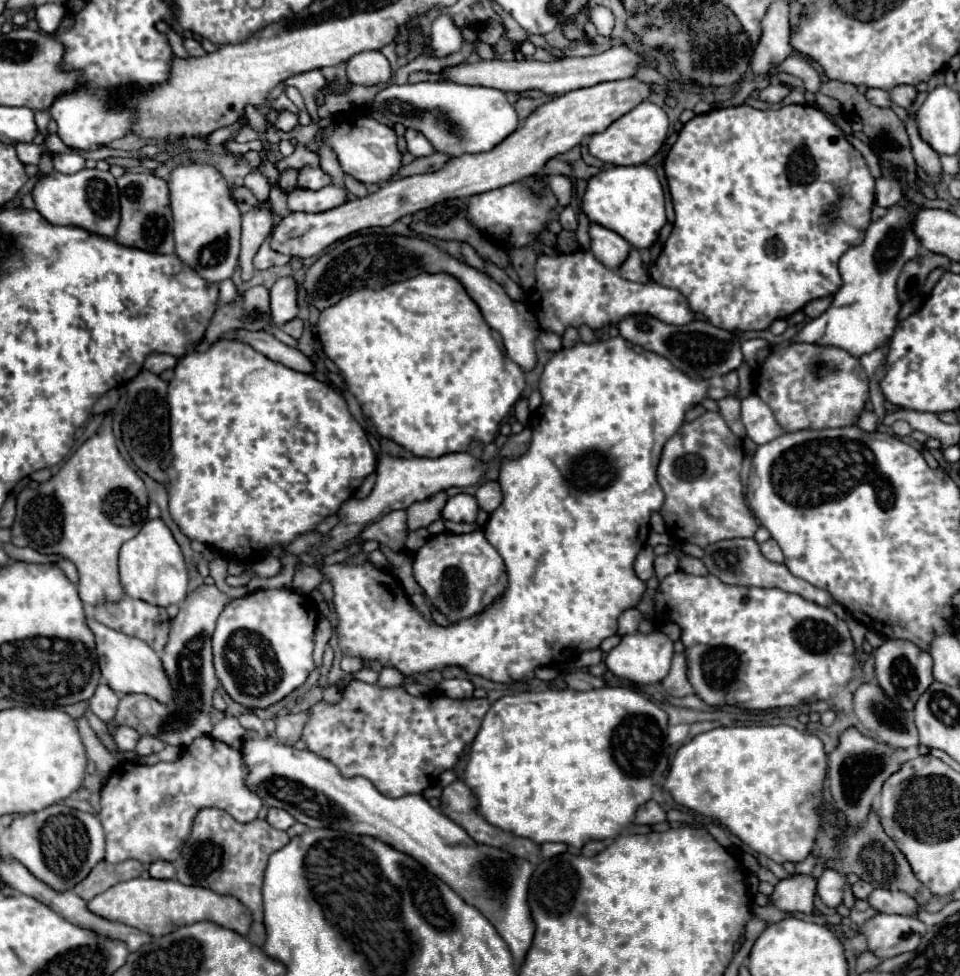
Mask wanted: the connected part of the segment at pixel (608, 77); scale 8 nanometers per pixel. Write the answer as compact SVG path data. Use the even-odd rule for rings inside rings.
M616 45L610 47L608 51L592 57L562 57L550 63L540 63L540 61L504 61L504 59L492 59L492 61L476 61L476 63L458 63L452 67L446 67L440 71L440 79L460 83L460 85L484 85L484 87L494 87L500 91L528 91L528 89L542 89L548 95L564 95L574 89L582 87L592 87L596 83L604 81L616 81L616 79L626 79L634 77L636 71L642 67L640 63L644 61L642 55L634 53L626 45Z

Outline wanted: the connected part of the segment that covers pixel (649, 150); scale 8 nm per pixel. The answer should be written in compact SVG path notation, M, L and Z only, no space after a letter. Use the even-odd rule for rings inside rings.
M642 101L630 113L616 119L606 131L596 133L588 141L588 149L594 157L612 165L640 165L652 159L668 135L668 115L662 107L650 101Z

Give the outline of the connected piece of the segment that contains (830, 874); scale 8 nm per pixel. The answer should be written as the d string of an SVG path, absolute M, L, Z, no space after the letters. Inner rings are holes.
M826 869L818 879L818 897L828 907L838 907L842 903L842 893L846 887L846 877L838 871Z

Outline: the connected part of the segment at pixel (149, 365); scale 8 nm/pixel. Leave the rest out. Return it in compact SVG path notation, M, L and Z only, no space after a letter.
M154 353L154 355L150 355L150 357L146 359L144 369L150 371L150 373L154 373L154 375L160 375L162 371L172 369L174 365L176 365L176 357L164 355L164 353Z

